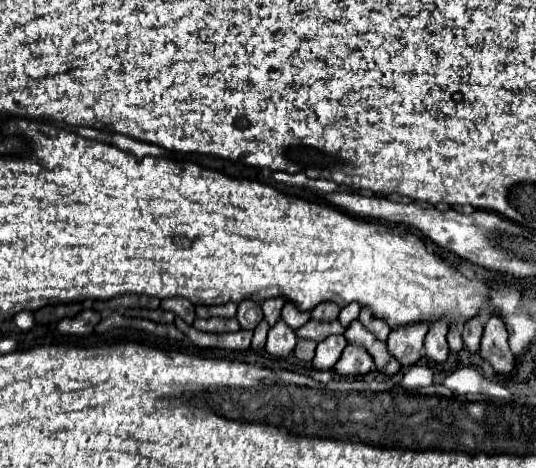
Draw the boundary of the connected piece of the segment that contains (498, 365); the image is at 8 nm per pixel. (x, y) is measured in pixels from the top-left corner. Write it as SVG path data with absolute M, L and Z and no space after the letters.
M496 314L488 318L484 324L484 336L482 336L482 346L480 346L480 356L490 362L496 374L510 374L516 366L514 354L508 350L508 332Z

